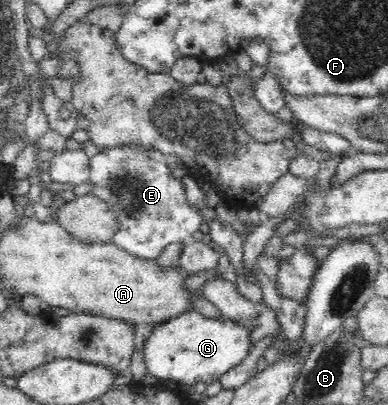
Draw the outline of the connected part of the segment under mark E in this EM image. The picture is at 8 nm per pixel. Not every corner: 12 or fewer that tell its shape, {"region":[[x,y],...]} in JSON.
{"region":[[159,152],[90,158],[91,194],[121,221],[113,243],[142,259],[205,229]]}

